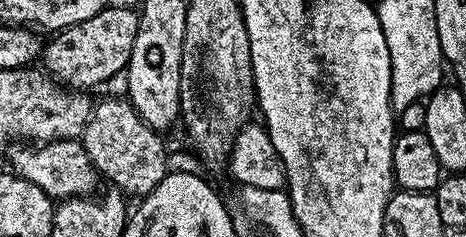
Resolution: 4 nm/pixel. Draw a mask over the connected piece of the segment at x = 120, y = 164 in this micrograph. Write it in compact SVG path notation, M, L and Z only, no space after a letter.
M126 98L103 100L94 105L91 117L85 126L81 143L89 154L91 165L96 173L109 180L114 189L124 197L142 198L148 196L160 182L167 177L167 148L163 145L164 137L148 126L137 114L137 110Z

